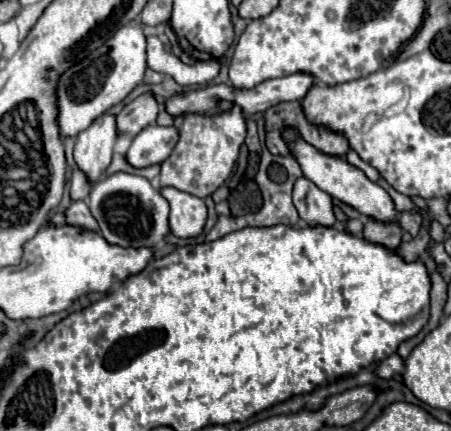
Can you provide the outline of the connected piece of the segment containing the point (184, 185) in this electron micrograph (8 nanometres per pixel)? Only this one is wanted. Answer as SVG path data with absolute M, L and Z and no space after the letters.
M234 108L230 114L220 116L186 116L180 128L180 140L172 154L160 164L160 188L172 186L182 192L188 192L198 198L210 196L220 188L230 176L240 146L246 138L246 122L240 108Z

